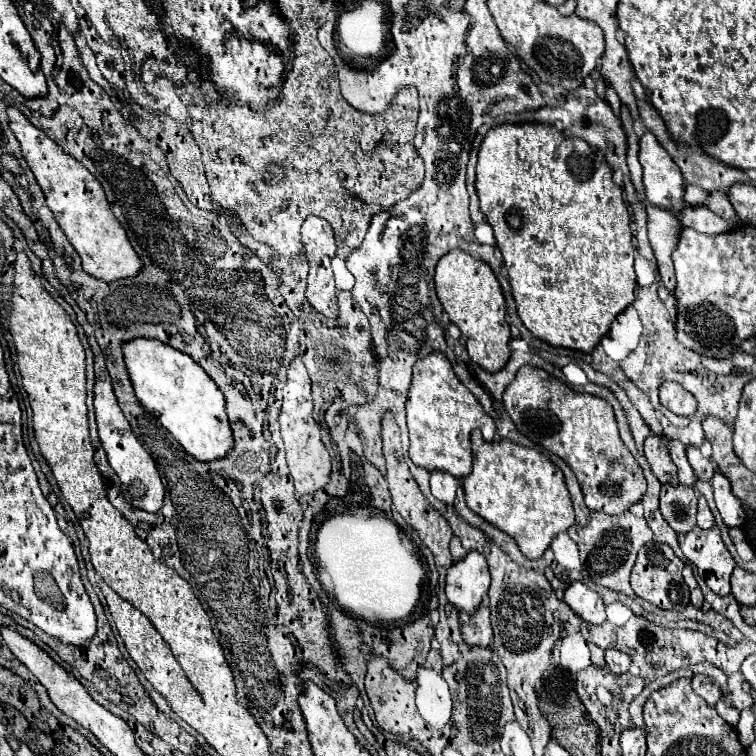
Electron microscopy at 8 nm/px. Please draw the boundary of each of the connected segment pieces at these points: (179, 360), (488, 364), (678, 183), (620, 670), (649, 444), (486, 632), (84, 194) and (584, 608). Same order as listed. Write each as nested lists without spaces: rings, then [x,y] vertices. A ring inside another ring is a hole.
[[[136,338],[136,340],[126,342],[122,348],[124,348],[124,362],[128,368],[132,386],[136,390],[136,396],[140,398],[142,406],[162,422],[162,426],[174,436],[174,440],[188,454],[192,454],[192,458],[196,458],[200,462],[212,462],[218,458],[226,458],[226,454],[234,448],[232,428],[230,428],[228,414],[224,408],[224,394],[208,378],[208,374],[188,354],[178,352],[176,348],[172,348],[168,344],[160,344],[160,340]]]
[[[464,250],[448,252],[436,266],[436,294],[450,320],[460,328],[462,340],[474,364],[486,372],[498,372],[510,360],[510,324],[506,320],[506,302],[492,268]]]
[[[652,132],[640,138],[640,164],[644,168],[646,198],[652,206],[680,214],[684,202],[684,178],[668,152],[658,144]]]
[[[608,648],[606,650],[606,666],[612,674],[624,674],[630,666],[630,656],[616,648]]]
[[[650,434],[648,440],[644,442],[644,456],[648,458],[656,478],[662,484],[678,484],[678,476],[676,476],[676,464],[670,458],[668,452],[668,440],[664,436],[656,436]]]
[[[482,604],[480,610],[476,610],[470,620],[464,620],[462,624],[462,638],[466,644],[476,646],[490,646],[492,644],[492,624],[490,624],[490,610],[486,604]]]
[[[8,108],[8,118],[10,118],[10,128],[20,142],[22,154],[46,196],[46,204],[54,212],[56,222],[60,224],[70,244],[78,252],[82,268],[90,276],[104,282],[138,276],[138,272],[142,270],[142,260],[132,248],[124,228],[114,218],[106,194],[102,190],[102,184],[78,160],[68,156],[54,140],[50,140],[44,130],[32,126],[22,116],[22,112],[18,112],[16,108]]]
[[[572,582],[570,588],[564,592],[564,602],[584,620],[592,624],[602,624],[606,620],[604,614],[604,600],[598,592],[590,590],[582,582]]]

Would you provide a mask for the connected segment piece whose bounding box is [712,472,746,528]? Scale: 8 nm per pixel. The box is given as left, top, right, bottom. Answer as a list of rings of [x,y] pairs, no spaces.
[[[716,472],[712,478],[712,488],[714,488],[714,500],[716,500],[716,508],[722,514],[722,520],[726,526],[740,526],[746,518],[742,502],[732,494],[732,486],[728,482],[728,478],[722,472]]]

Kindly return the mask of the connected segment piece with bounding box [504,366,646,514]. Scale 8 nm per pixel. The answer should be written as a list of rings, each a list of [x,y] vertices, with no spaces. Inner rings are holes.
[[[522,366],[504,392],[504,406],[520,434],[568,462],[590,510],[622,514],[632,504],[640,502],[646,492],[644,472],[620,440],[612,406],[604,398],[574,392],[556,376],[534,366]]]

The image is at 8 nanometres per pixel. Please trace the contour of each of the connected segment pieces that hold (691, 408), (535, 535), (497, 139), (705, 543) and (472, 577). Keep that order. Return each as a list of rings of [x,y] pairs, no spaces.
[[[664,382],[660,386],[660,402],[662,406],[680,416],[692,418],[696,412],[696,398],[688,390],[680,388],[680,384],[676,382]]]
[[[480,430],[472,432],[472,472],[462,480],[466,504],[490,524],[510,534],[522,554],[538,560],[560,530],[574,524],[572,498],[562,470],[542,452],[510,440],[486,442]]]
[[[526,122],[526,124],[502,124],[494,126],[486,132],[480,150],[478,150],[478,164],[476,164],[476,194],[480,200],[480,210],[486,216],[486,222],[494,228],[496,246],[502,252],[504,266],[508,270],[508,280],[512,286],[512,294],[518,306],[518,316],[524,326],[536,336],[546,340],[552,346],[562,346],[580,352],[592,352],[594,346],[608,334],[608,328],[616,314],[626,310],[634,302],[634,288],[636,288],[636,274],[634,274],[634,246],[632,246],[632,230],[630,230],[630,214],[624,200],[622,186],[614,184],[612,168],[606,162],[596,160],[596,152],[590,148],[588,142],[580,138],[568,138],[556,130],[556,126],[546,122]]]
[[[694,528],[688,534],[684,534],[686,544],[680,544],[686,558],[694,562],[698,568],[698,574],[704,578],[708,588],[720,596],[730,594],[730,576],[736,566],[732,554],[722,542],[720,530],[702,530]]]
[[[472,550],[448,568],[446,596],[462,612],[472,614],[490,588],[490,572],[486,558]]]

